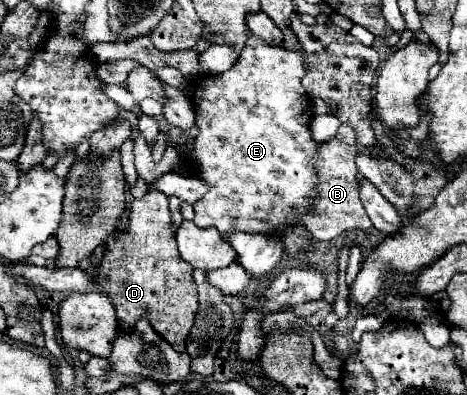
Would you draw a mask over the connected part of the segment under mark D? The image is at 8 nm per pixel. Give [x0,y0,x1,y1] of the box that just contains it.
[93,187,197,351]

